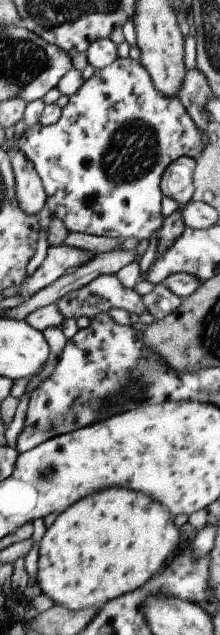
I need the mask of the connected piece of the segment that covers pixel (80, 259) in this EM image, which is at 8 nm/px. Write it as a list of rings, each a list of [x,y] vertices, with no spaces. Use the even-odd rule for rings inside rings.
[[[64,244],[55,247],[48,246],[46,253],[35,272],[23,279],[16,295],[21,295],[24,299],[30,297],[39,289],[58,279],[64,272],[84,265],[95,255],[84,249]]]

